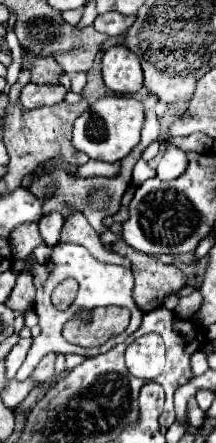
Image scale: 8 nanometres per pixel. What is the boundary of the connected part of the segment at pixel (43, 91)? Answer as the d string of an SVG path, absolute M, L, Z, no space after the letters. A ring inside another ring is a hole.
M28 83L20 93L20 105L24 109L56 105L64 99L64 95L66 95L66 89L62 85L32 85L32 83Z

